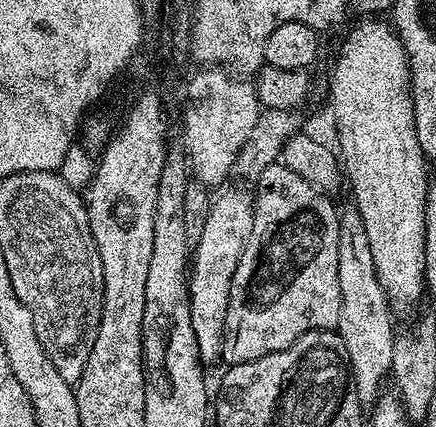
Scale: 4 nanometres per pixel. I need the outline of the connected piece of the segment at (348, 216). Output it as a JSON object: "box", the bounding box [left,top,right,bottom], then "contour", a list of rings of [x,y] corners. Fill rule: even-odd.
{"box":[336,208,395,408],"contour":[[[355,208],[348,209],[342,209],[337,220],[341,307],[336,332],[347,348],[349,367],[353,373],[361,405],[372,408],[382,397],[381,385],[384,382],[386,385],[391,374],[395,311],[383,292],[383,284],[379,284],[379,276],[375,272],[375,260],[371,260],[371,244],[367,240],[367,231],[363,229],[363,220]]]}

